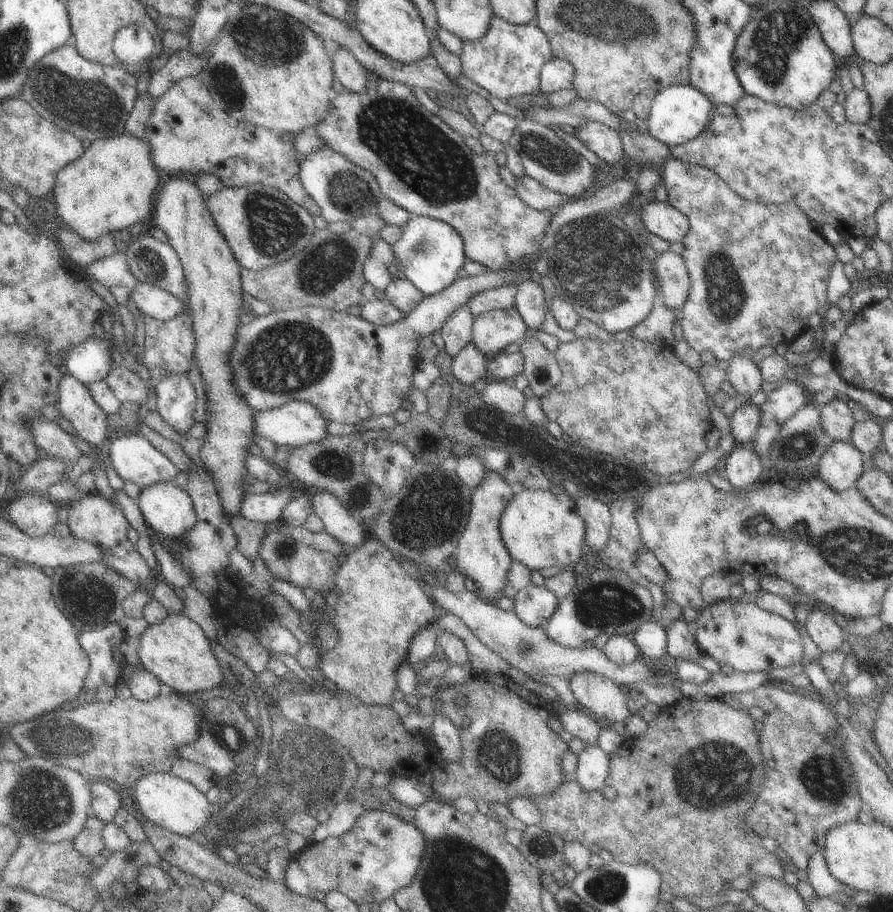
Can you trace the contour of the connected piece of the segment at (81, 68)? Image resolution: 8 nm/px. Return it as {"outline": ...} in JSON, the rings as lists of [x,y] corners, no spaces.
{"outline":[[[69,42],[54,48],[32,66],[17,96],[28,102],[41,118],[70,131],[85,144],[91,144],[126,133],[126,124],[136,103],[137,80],[122,66],[105,66],[85,60]]]}

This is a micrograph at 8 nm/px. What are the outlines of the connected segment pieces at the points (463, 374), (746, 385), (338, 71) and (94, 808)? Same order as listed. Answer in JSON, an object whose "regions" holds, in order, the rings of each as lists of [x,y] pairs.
{"regions":[[[[471,341],[453,358],[452,371],[455,379],[473,387],[475,382],[484,378],[488,364],[489,360]]],[[[736,354],[729,361],[730,366],[727,369],[727,380],[732,383],[737,394],[749,394],[753,397],[760,391],[762,382],[762,374],[760,368],[749,356],[744,354]]],[[[343,48],[333,56],[333,76],[339,80],[346,91],[364,94],[368,86],[368,70]]],[[[102,781],[91,782],[90,816],[96,816],[104,824],[110,823],[120,808],[121,798],[115,785]]]]}

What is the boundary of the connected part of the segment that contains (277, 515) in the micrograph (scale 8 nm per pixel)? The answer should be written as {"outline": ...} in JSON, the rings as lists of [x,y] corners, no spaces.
{"outline":[[[284,483],[278,492],[268,492],[268,494],[246,494],[240,515],[246,520],[258,522],[265,525],[276,525],[278,520],[282,519],[282,508],[286,508],[290,504],[290,500],[294,499],[296,492],[295,487]]]}

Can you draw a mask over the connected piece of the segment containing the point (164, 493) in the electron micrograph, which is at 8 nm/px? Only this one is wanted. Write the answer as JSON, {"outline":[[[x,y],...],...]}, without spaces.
{"outline":[[[174,480],[142,489],[138,504],[146,525],[161,539],[184,536],[197,520],[193,501]]]}

